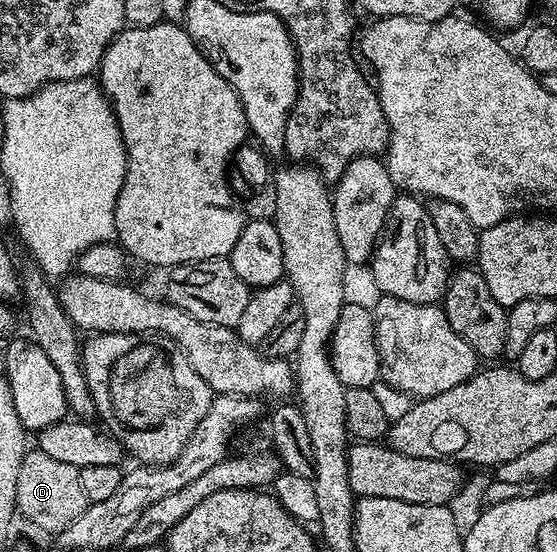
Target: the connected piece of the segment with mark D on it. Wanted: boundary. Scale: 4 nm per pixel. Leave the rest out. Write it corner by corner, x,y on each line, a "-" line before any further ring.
37,449
27,450
24,461
20,465
20,478
16,480
17,514
22,515
34,527
42,531
61,533
84,513
86,498
80,482
79,467
68,465
65,461
56,461
48,457
48,453

